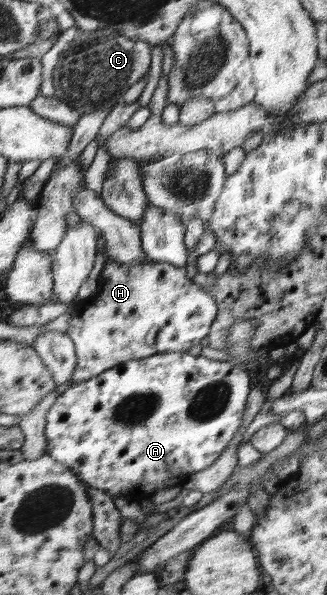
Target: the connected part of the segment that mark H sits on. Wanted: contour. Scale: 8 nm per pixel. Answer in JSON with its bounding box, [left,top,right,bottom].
[65,256,219,387]

